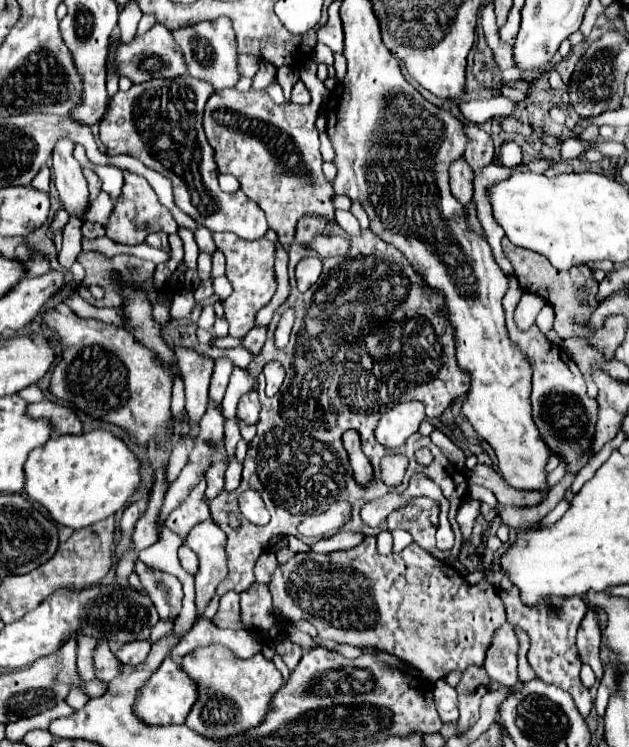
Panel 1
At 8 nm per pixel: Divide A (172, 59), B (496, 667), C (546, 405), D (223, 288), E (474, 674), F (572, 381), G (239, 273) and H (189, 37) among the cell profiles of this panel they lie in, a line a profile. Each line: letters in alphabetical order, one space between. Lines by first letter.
A
B
C F
D
E
G
H

